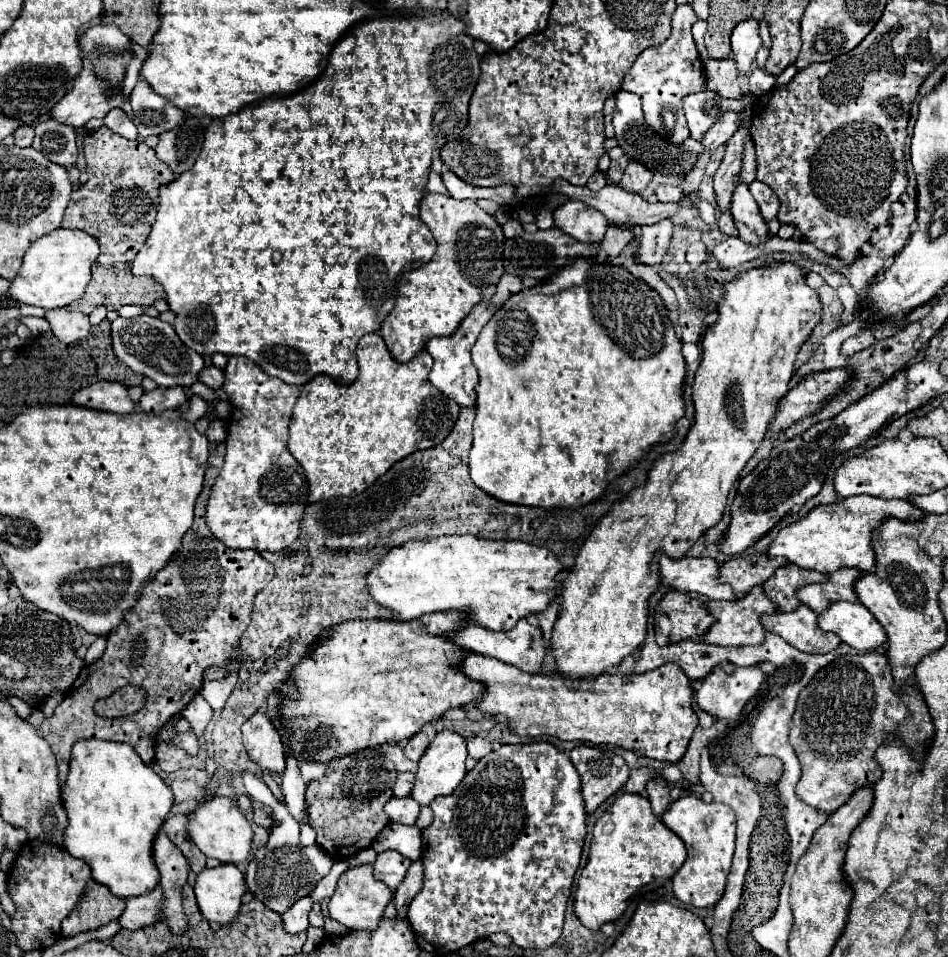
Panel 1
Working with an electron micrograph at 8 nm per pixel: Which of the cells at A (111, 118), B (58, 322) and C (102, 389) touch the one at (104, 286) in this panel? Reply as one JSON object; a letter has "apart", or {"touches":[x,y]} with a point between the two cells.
{"A":{"touches":[119,133]},"B":{"touches":[76,311]},"C":"apart"}

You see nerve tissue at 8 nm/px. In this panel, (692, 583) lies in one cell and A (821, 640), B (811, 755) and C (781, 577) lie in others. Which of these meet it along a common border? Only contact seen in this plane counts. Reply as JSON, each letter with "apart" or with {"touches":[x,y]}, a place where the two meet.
{"A":"apart","B":"apart","C":"apart"}

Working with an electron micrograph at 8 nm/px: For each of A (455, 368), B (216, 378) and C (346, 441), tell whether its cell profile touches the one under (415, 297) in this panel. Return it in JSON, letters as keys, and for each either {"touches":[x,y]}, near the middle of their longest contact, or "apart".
{"A":{"touches":[466,314]},"B":"apart","C":{"touches":[390,352]}}

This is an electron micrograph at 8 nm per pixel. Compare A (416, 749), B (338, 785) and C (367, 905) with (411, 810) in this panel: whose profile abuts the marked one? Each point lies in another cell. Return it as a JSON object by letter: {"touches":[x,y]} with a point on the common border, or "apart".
{"A":"apart","B":{"touches":[384,810]},"C":"apart"}

